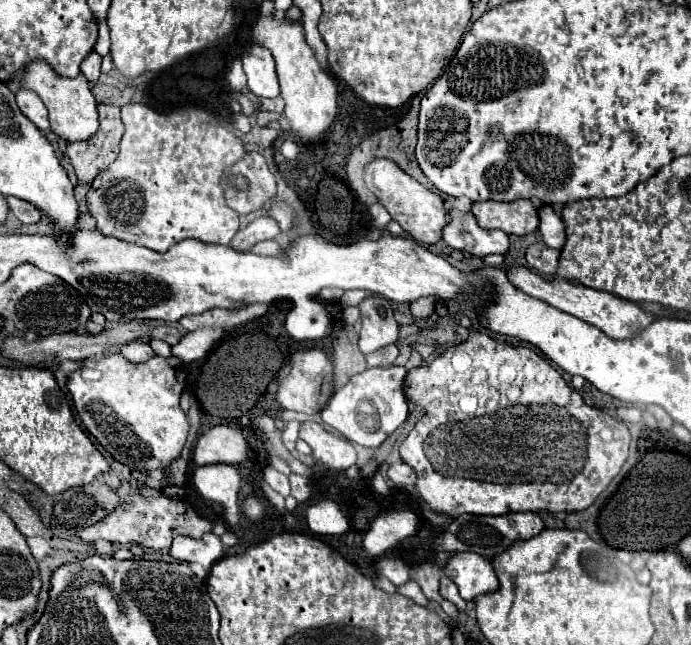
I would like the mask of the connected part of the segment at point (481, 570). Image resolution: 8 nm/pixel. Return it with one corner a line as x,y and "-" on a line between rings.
472,552
454,554
448,560
444,572
454,580
460,596
466,602
472,602
480,594
490,594
498,590
498,578
492,570
492,562
484,556

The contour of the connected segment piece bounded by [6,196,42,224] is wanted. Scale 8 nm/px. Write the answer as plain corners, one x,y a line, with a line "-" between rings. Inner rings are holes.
6,198
8,200
8,206
10,206
10,210
12,210
12,214
22,222
22,224
36,224
40,218
42,218
42,214
40,214
40,210
36,210
36,206
32,206
30,202
24,202
24,200
20,200
20,198

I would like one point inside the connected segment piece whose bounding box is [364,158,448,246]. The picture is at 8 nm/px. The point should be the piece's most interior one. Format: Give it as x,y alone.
422,213

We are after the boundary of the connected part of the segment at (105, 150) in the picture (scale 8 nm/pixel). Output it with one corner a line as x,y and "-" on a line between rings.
100,104
98,112
100,112
98,132
90,140
68,144
68,158
80,182
92,182
98,172
106,170
110,162
116,160
120,150
118,106

